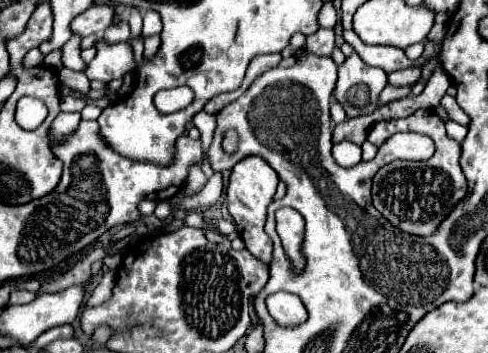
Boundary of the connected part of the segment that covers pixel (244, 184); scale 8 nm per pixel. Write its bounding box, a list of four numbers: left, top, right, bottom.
[227,156,279,262]

